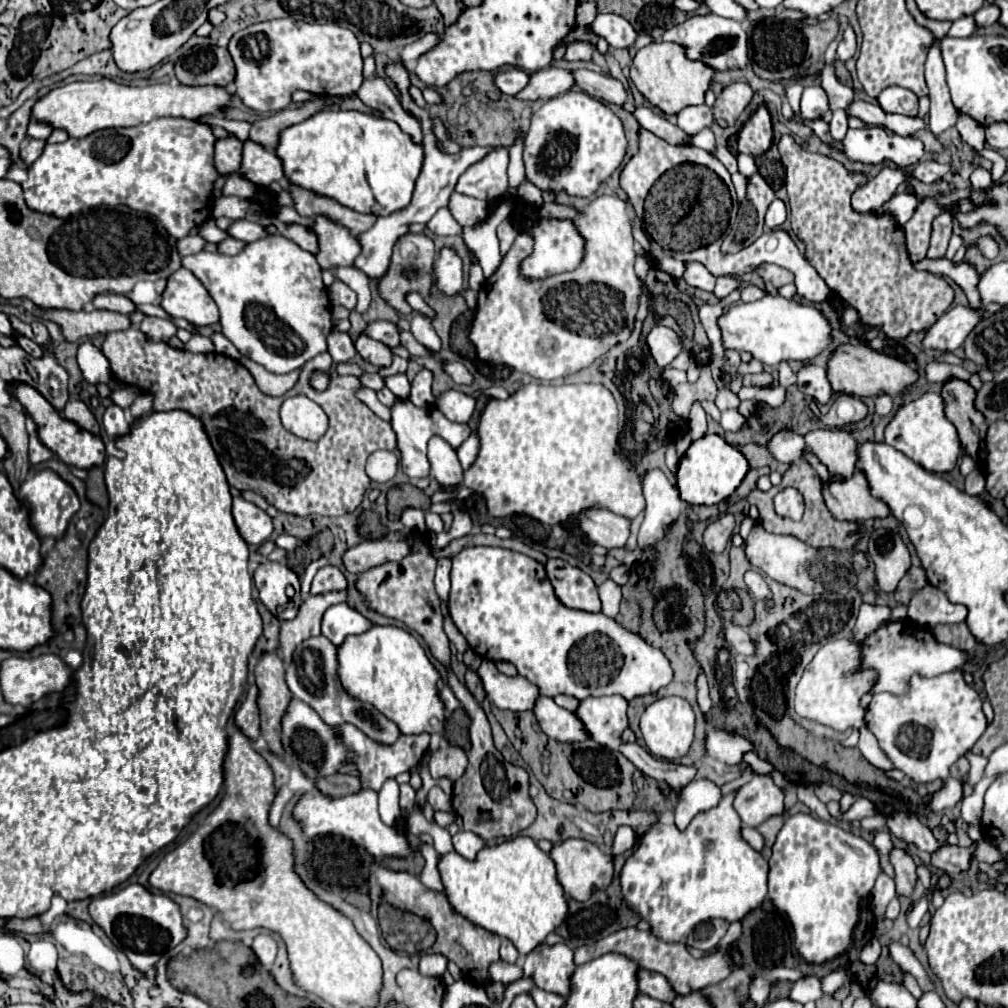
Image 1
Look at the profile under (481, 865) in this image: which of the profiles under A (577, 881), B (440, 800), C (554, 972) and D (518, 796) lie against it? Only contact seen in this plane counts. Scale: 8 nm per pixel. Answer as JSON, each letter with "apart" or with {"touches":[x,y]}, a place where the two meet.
{"A":{"touches":[558,878]},"B":"apart","C":{"touches":[533,949]},"D":{"touches":[509,838]}}

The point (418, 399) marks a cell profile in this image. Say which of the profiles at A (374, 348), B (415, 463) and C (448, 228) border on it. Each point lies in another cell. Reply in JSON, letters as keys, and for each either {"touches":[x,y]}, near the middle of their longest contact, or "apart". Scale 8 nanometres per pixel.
{"A":"apart","B":{"touches":[419,407]},"C":"apart"}

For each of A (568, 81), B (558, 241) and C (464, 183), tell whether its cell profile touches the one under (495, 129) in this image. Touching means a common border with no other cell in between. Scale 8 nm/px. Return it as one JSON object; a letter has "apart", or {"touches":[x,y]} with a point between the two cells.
{"A":{"touches":[523,99]},"B":"apart","C":{"touches":[499,145]}}

